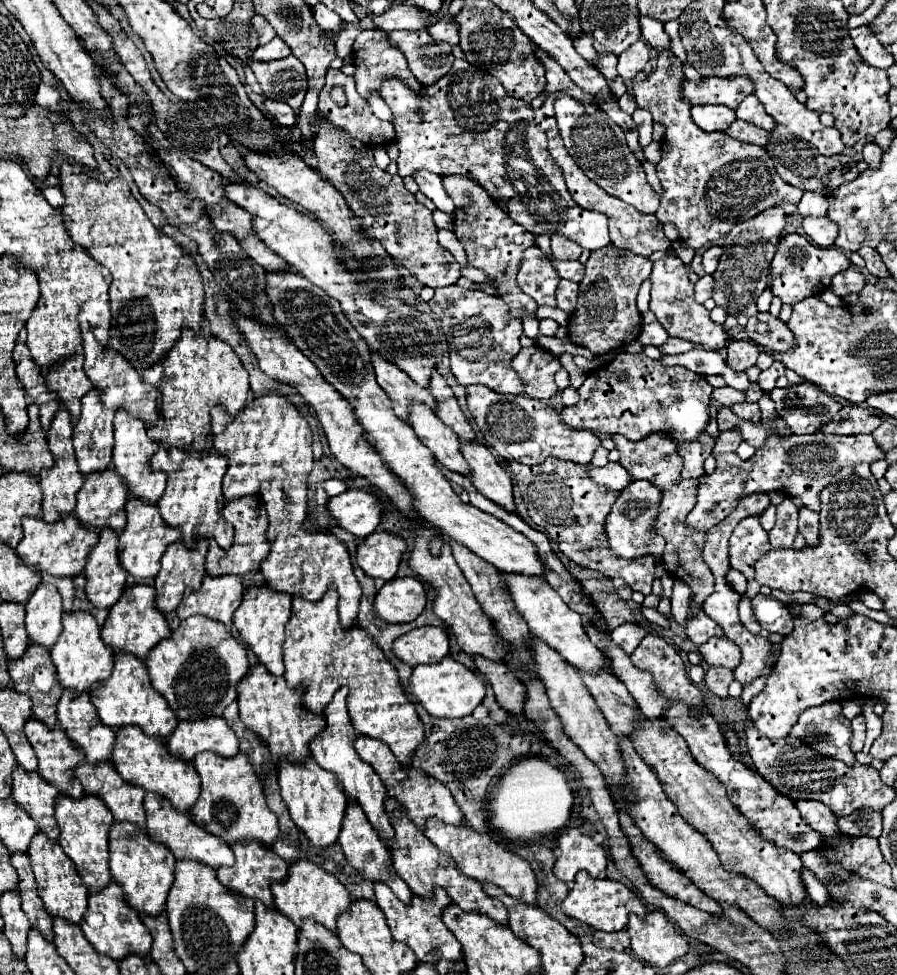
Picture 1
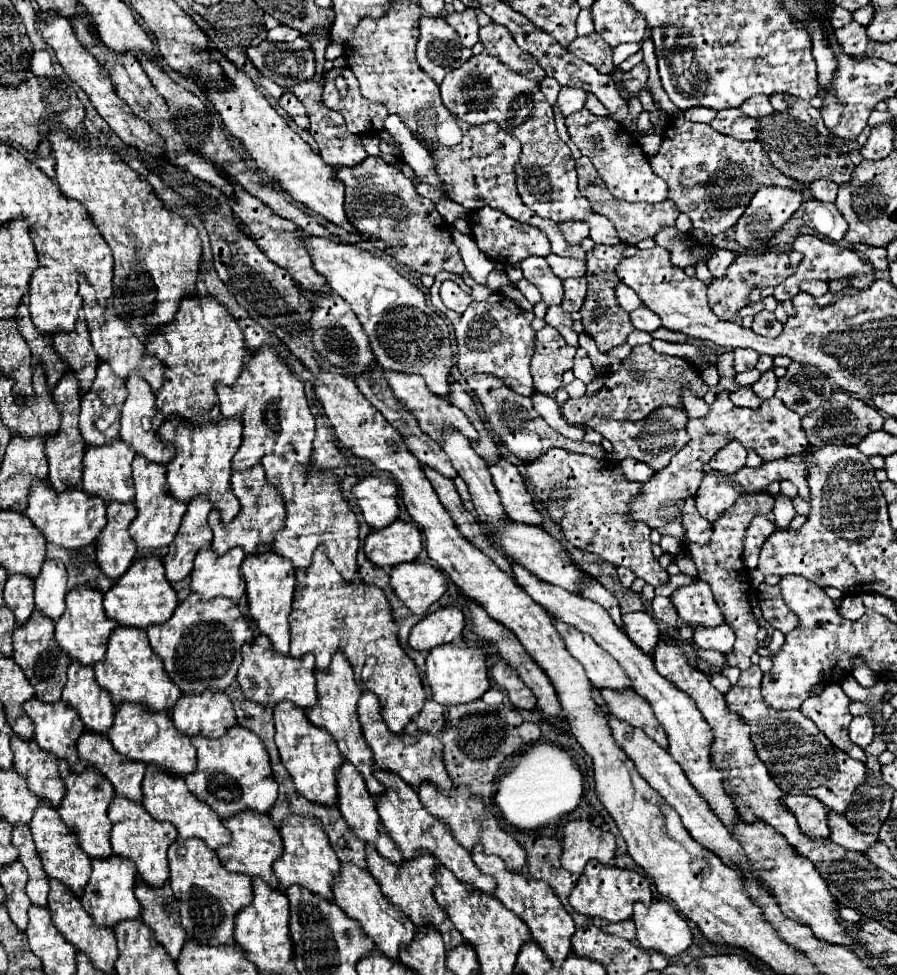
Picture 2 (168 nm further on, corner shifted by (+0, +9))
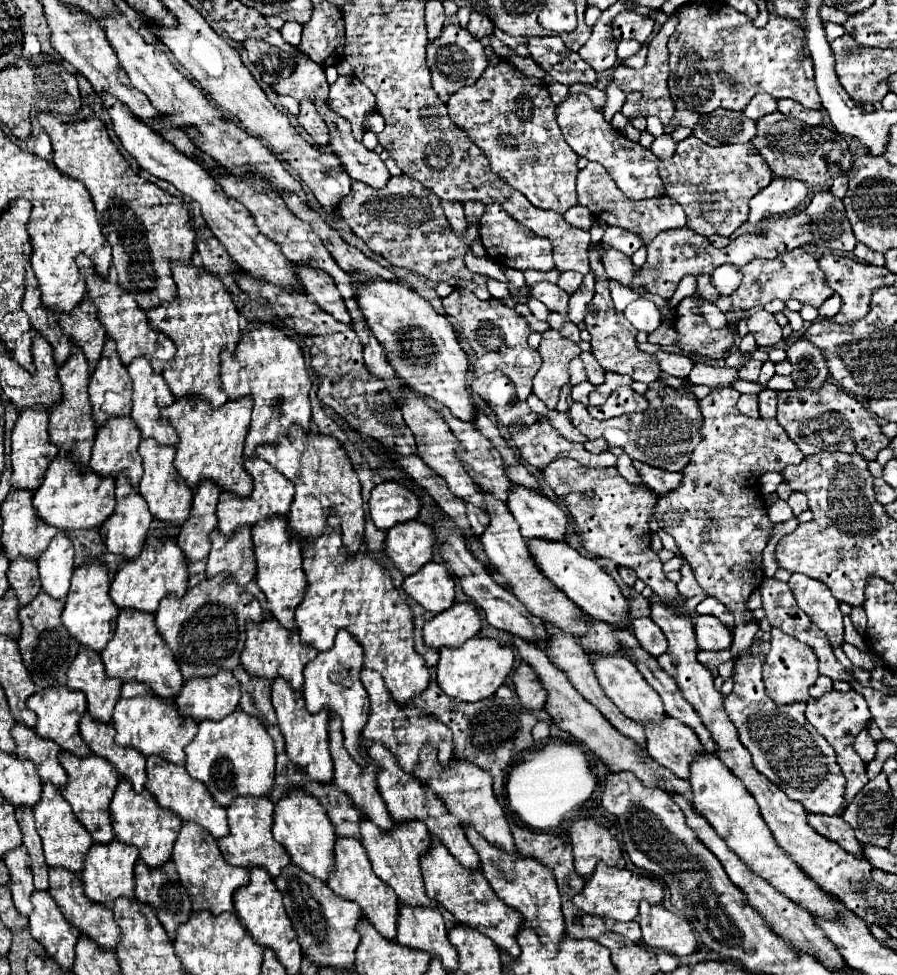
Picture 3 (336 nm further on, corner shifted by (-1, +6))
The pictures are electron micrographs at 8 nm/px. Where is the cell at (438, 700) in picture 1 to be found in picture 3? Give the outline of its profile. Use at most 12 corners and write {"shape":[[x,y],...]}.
{"shape":[[472,637],[442,647],[438,685],[456,701],[492,697],[514,665],[510,645]]}

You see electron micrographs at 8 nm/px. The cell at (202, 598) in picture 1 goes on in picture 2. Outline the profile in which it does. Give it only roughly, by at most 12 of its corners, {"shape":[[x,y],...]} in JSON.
{"shape":[[241,550],[195,558],[191,592],[201,602],[245,594]]}

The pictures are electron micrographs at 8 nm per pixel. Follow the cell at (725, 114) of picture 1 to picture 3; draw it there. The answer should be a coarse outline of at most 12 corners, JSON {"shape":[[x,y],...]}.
{"shape":[[676,111],[666,127],[672,133],[680,125],[692,129],[698,123],[696,111]]}

